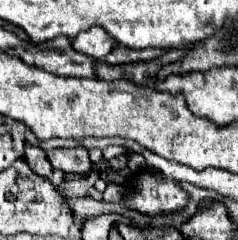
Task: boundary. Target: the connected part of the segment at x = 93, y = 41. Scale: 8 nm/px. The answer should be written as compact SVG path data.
M97 27L81 31L77 35L77 39L73 39L73 47L79 53L85 53L97 61L101 61L105 55L109 55L115 45L117 45L117 41L113 41L113 37L109 37L103 29L97 29Z

